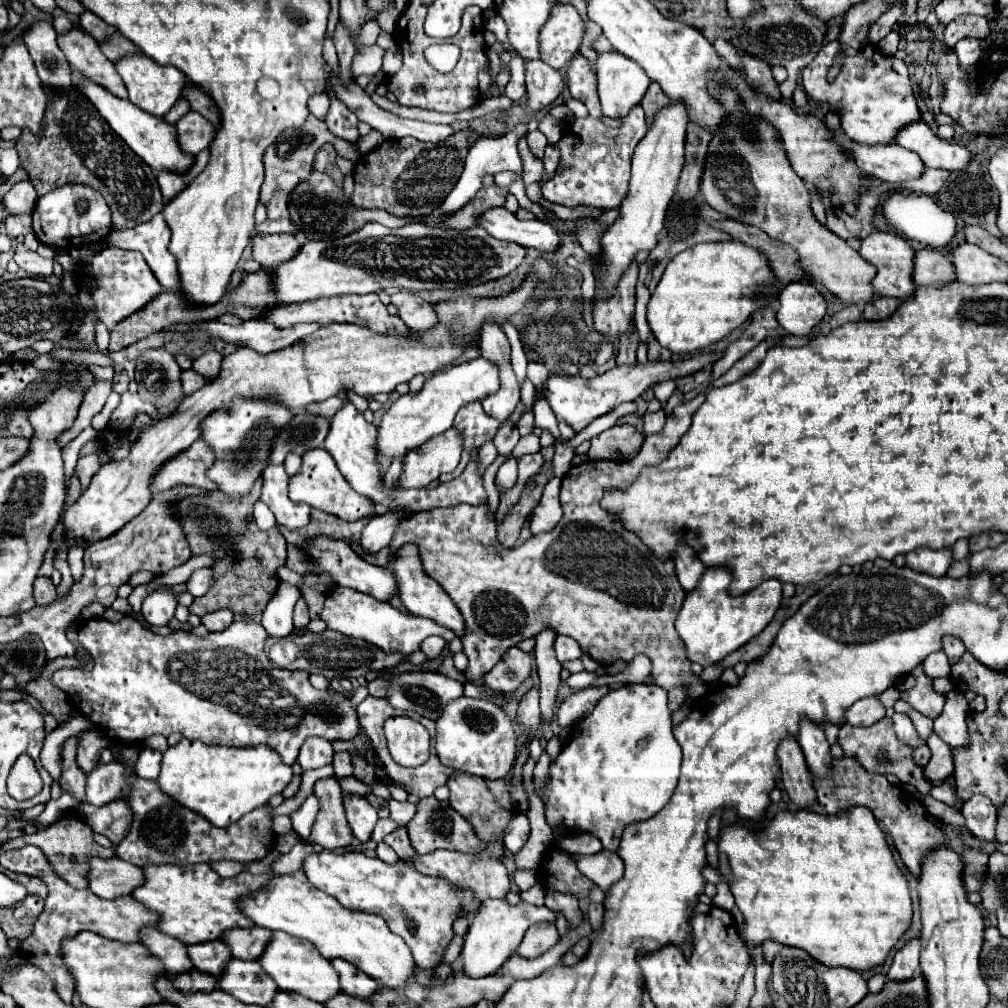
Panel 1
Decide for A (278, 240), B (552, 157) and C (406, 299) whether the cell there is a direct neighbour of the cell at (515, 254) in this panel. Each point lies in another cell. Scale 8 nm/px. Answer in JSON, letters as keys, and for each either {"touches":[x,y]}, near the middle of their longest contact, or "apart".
{"A":{"touches":[289,257]},"B":"apart","C":{"touches":[406,290]}}

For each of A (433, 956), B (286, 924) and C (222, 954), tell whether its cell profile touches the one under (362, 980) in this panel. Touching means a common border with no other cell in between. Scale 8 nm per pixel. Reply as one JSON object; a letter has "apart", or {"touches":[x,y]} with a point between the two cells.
{"A":"apart","B":{"touches":[357,968]},"C":"apart"}

